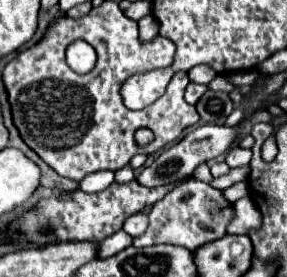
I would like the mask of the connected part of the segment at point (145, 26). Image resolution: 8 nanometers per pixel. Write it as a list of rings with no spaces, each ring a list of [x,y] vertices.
[[[145,16],[139,20],[139,40],[149,42],[157,34],[159,34],[159,28],[157,28],[157,20],[153,16]]]

